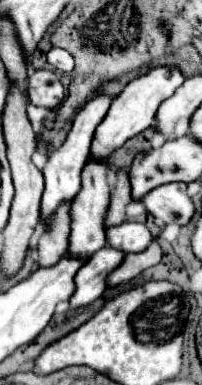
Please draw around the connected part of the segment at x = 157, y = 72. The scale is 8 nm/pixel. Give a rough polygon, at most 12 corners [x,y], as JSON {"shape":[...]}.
{"shape":[[155,67],[113,99],[91,143],[107,159],[151,127],[185,77]]}

